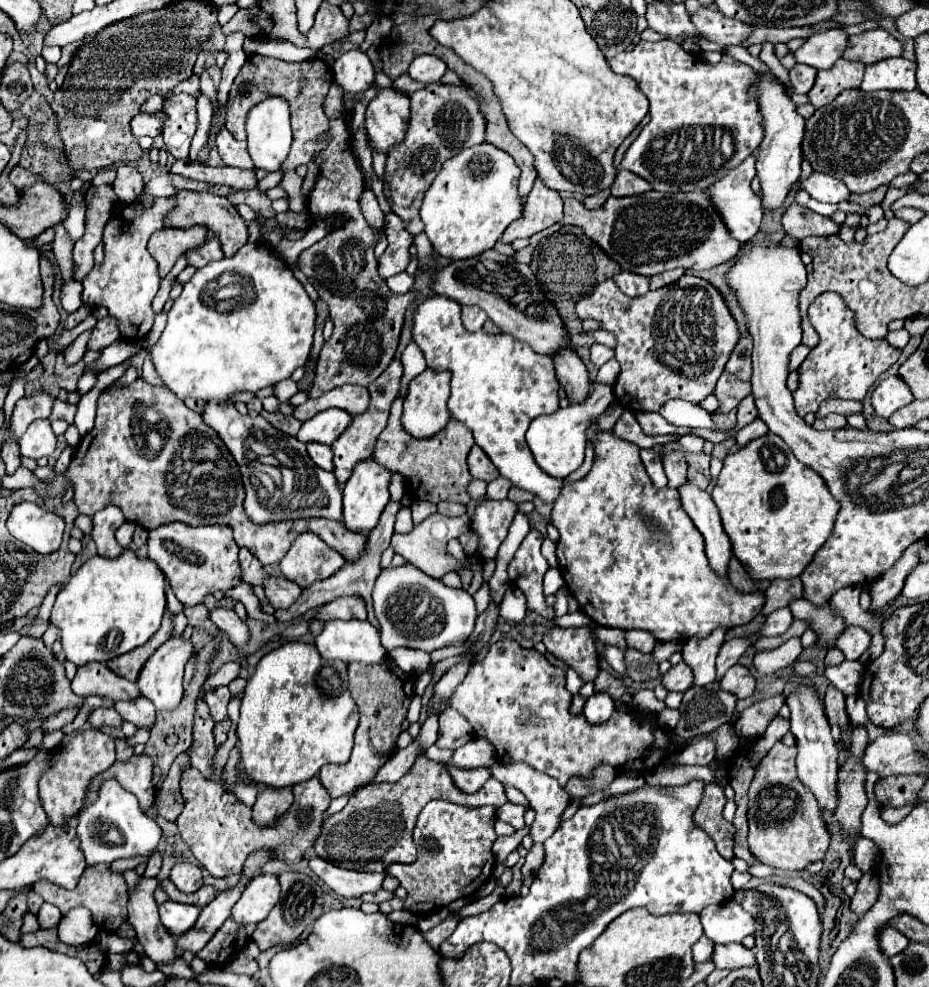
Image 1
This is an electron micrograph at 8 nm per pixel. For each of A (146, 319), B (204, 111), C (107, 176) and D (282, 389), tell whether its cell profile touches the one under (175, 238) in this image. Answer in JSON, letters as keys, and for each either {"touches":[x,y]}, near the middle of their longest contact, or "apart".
{"A":{"touches":[152,257]},"B":"apart","C":"apart","D":"apart"}

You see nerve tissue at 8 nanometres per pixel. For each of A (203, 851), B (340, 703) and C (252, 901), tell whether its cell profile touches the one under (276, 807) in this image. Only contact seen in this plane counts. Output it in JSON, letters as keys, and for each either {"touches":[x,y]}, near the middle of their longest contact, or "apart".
{"A":{"touches":[278,817]},"B":{"touches":[276,787]},"C":"apart"}

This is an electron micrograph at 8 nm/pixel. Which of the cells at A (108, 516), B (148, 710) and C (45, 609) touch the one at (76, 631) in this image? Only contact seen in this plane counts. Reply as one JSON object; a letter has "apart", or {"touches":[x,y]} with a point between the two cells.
{"A":{"touches":[111,558]},"B":"apart","C":{"touches":[54,601]}}

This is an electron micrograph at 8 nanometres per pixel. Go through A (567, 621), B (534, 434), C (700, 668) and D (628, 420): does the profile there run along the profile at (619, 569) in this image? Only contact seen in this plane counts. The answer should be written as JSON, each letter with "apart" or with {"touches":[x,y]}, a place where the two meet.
{"A":{"touches":[585,614]},"B":{"touches":[587,428]},"C":{"touches":[704,637]},"D":{"touches":[626,439]}}

